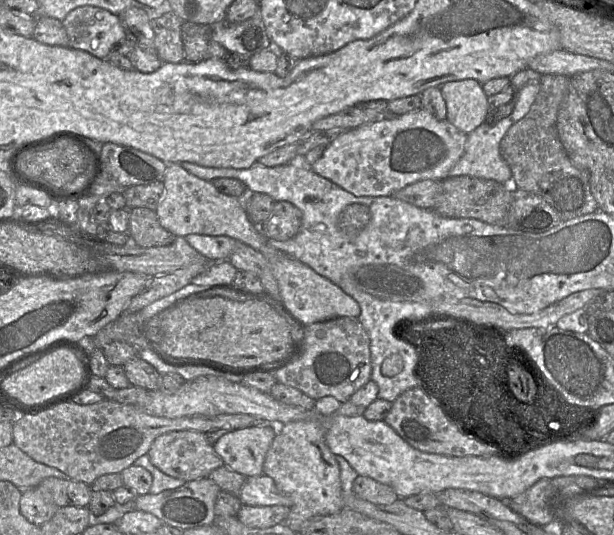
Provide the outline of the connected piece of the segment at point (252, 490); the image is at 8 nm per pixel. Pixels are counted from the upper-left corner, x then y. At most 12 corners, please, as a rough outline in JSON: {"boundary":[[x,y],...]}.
{"boundary":[[266,474],[247,477],[238,498],[243,505],[290,507]]}

